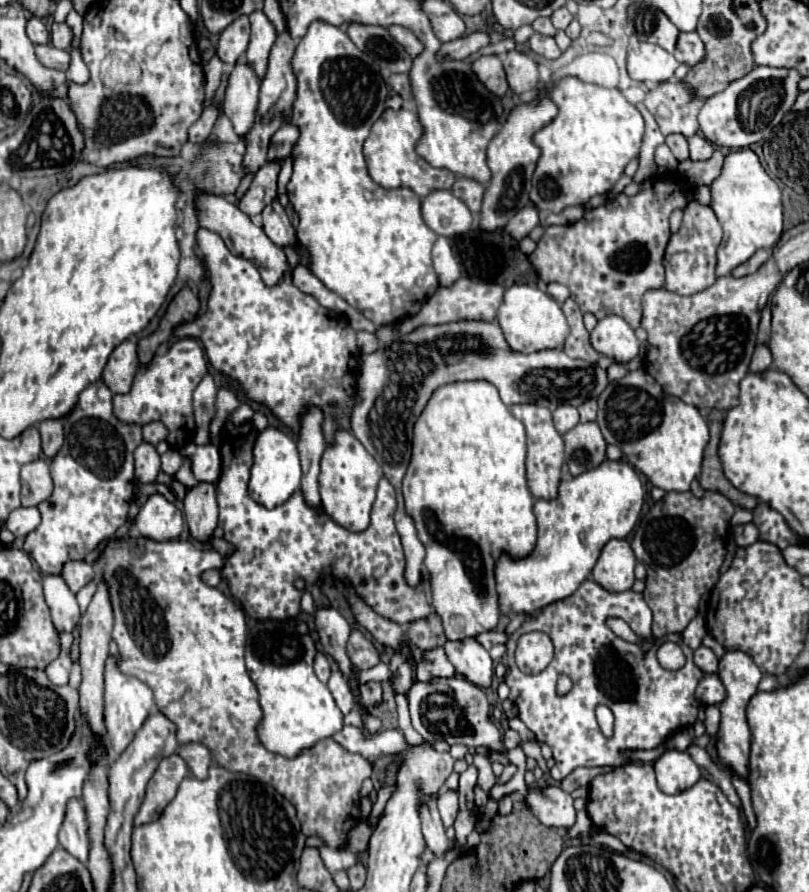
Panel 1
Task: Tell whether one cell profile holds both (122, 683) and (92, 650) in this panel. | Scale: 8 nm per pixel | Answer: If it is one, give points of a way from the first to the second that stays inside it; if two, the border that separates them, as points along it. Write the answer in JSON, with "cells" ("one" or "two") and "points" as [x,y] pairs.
{"cells":"two","points":[[105,738],[106,729],[103,719],[103,693],[105,688],[104,672],[105,663],[109,655]]}

